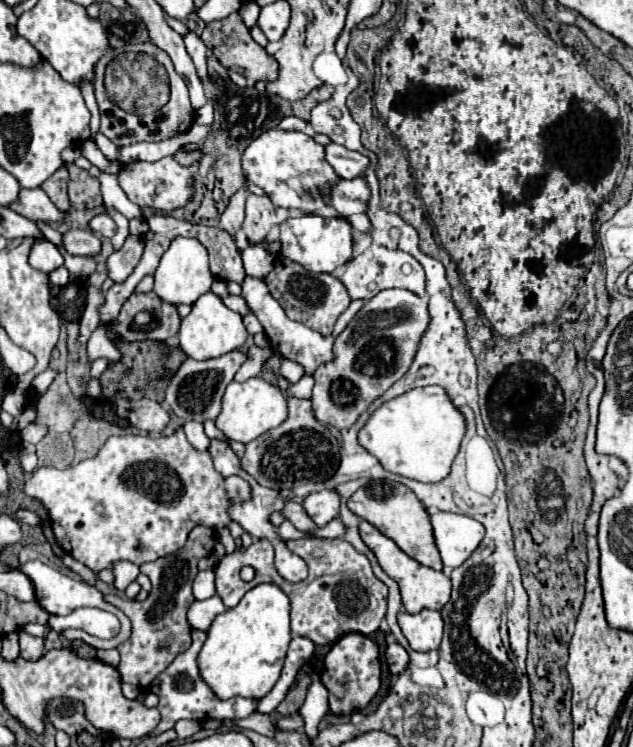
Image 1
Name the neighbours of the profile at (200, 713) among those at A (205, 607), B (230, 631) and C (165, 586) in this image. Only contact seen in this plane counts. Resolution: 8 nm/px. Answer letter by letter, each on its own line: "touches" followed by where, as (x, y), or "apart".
A: touches (200, 630)
B: touches (208, 684)
C: touches (172, 660)

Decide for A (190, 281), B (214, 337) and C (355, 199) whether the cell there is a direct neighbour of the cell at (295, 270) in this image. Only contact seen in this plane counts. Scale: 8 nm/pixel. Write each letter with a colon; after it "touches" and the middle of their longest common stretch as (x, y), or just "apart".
A: apart
B: apart
C: apart

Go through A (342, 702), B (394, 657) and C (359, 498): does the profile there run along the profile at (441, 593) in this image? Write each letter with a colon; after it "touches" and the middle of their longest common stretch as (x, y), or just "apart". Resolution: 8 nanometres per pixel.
A: apart
B: apart
C: touches (399, 546)

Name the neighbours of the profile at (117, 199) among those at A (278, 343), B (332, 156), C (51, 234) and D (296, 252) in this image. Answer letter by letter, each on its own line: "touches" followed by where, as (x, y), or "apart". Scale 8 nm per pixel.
A: apart
B: apart
C: apart
D: apart

